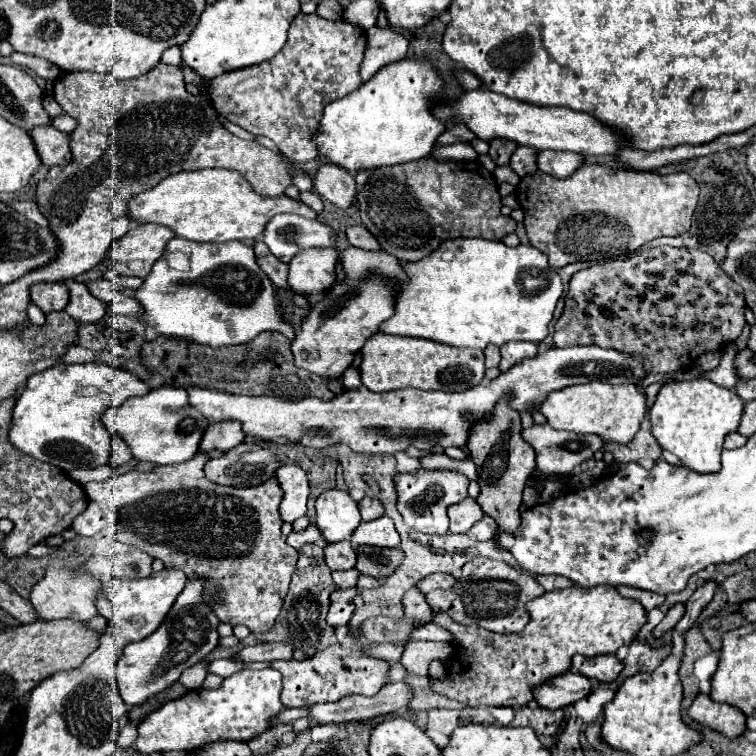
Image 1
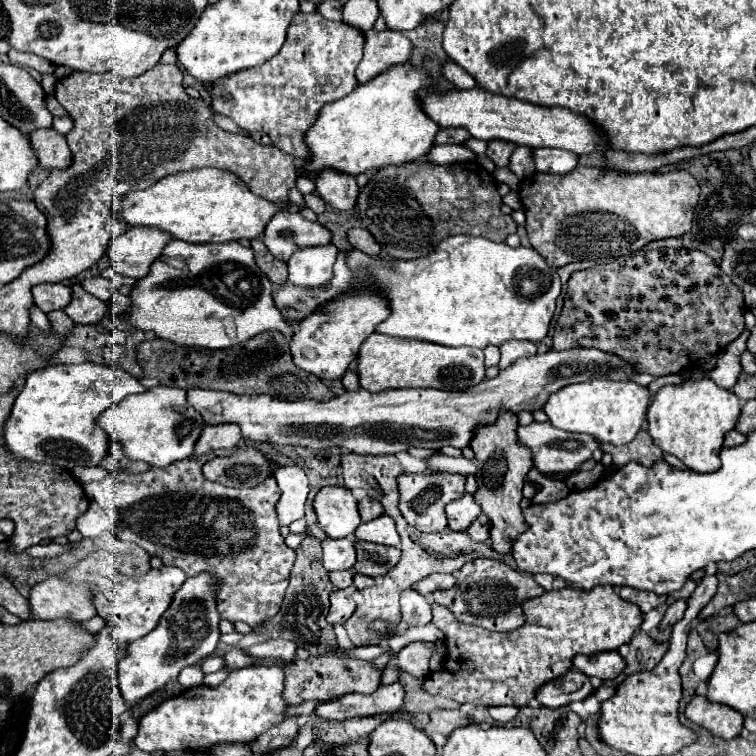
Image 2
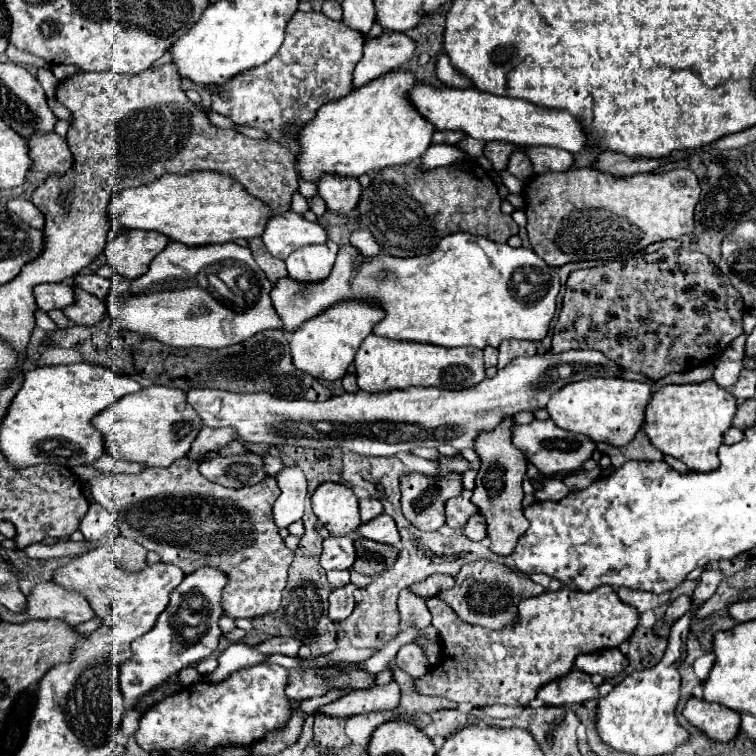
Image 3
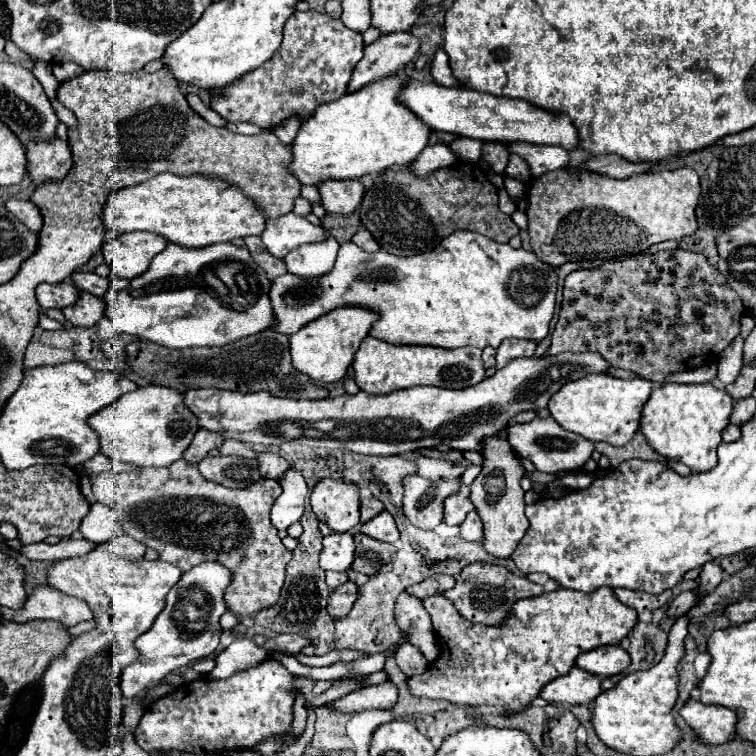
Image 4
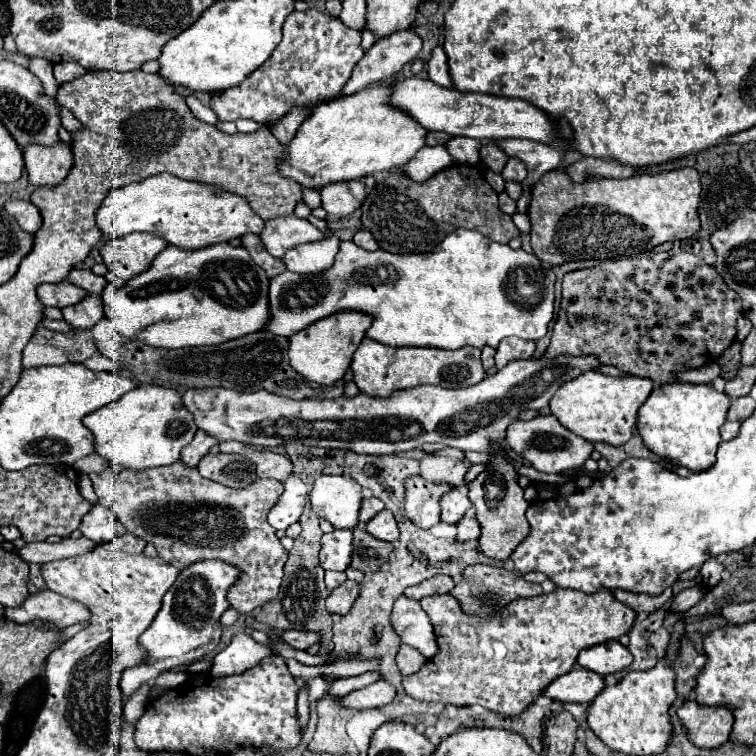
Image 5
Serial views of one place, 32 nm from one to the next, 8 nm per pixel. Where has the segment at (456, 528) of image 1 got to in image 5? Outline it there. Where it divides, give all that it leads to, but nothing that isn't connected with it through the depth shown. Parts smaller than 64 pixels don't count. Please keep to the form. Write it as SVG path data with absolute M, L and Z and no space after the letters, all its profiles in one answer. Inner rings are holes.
M454 486L440 498L440 518L446 524L456 524L468 508L472 508L472 502L468 500L468 486Z

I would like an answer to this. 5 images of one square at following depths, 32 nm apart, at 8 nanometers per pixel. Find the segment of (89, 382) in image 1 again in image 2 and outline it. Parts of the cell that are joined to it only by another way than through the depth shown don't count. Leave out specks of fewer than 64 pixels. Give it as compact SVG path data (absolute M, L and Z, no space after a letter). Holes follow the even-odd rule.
M92 362L82 364L52 364L26 374L26 384L14 400L10 416L4 424L4 446L16 460L28 462L50 462L60 468L72 470L76 466L98 466L110 452L110 440L104 430L96 426L96 416L100 416L108 406L120 402L128 394L140 394L144 386L128 372L114 370L110 366L100 366Z

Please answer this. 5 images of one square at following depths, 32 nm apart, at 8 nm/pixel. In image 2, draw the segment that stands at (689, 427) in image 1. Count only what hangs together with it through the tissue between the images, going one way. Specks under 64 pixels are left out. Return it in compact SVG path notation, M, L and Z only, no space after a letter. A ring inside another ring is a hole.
M710 378L688 380L678 386L664 386L656 392L648 406L648 434L654 444L680 458L694 472L714 472L720 468L720 448L724 434L736 426L740 400L734 392L716 386Z

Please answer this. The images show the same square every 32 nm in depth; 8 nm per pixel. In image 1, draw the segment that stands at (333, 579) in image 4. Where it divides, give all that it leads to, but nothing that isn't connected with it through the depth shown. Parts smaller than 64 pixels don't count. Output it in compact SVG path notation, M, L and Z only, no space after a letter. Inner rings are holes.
M354 568L352 570L340 570L340 572L332 572L332 580L334 580L334 584L338 586L338 588L350 588L350 586L356 586L356 580L358 580L358 572L354 572Z

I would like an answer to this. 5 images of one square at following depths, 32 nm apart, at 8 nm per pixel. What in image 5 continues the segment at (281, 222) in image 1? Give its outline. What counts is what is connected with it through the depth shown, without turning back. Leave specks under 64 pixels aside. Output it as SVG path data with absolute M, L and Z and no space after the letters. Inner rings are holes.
M292 214L268 220L264 230L260 232L260 238L272 256L282 258L288 248L294 248L304 242L316 242L324 238L324 232L320 232L308 220L302 220Z

